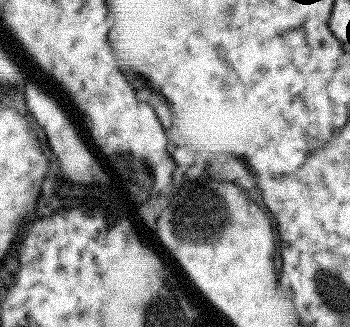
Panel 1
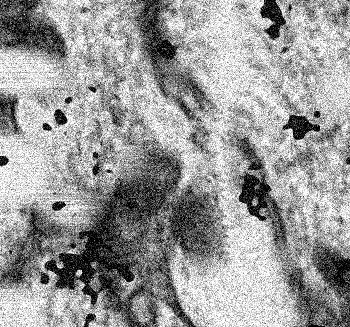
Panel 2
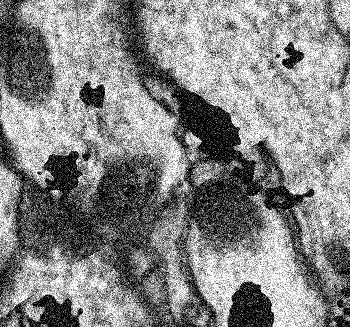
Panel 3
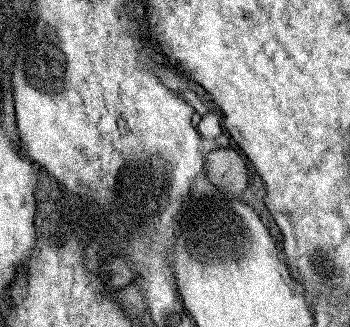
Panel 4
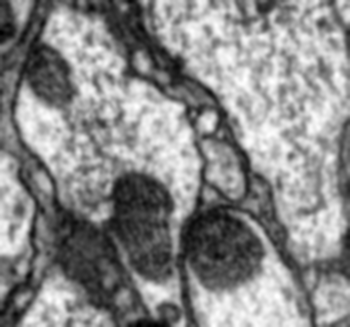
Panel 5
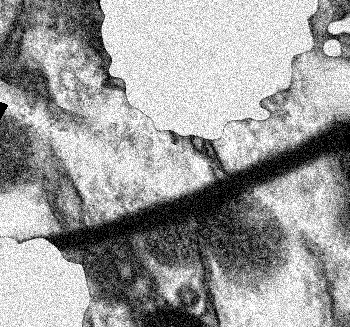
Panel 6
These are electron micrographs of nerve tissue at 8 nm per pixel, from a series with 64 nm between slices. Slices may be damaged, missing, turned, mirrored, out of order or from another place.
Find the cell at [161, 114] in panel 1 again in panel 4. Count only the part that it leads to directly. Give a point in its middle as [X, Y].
[172, 80]

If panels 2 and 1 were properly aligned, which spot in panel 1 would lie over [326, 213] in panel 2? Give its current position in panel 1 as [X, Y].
[323, 225]

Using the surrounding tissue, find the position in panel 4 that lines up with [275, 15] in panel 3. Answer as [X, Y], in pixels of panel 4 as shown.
[291, 5]

